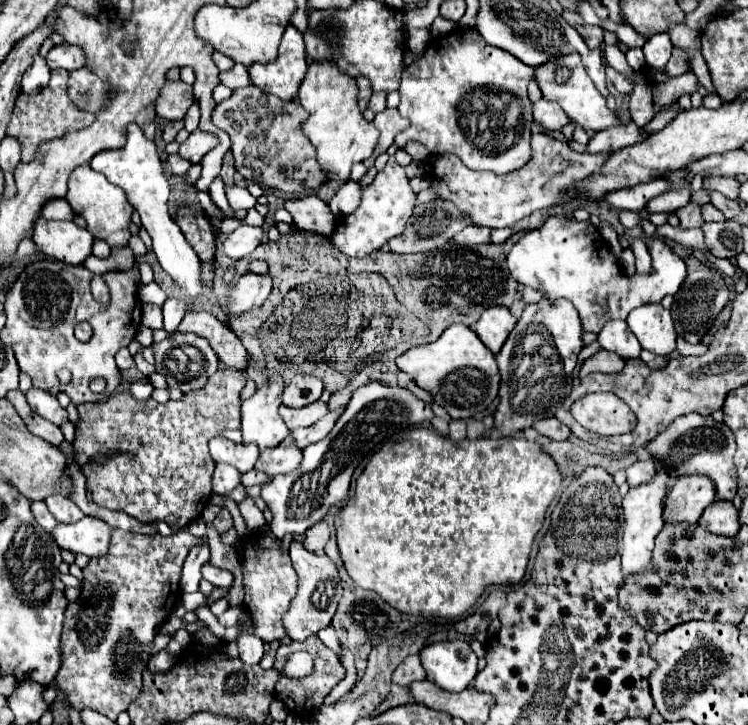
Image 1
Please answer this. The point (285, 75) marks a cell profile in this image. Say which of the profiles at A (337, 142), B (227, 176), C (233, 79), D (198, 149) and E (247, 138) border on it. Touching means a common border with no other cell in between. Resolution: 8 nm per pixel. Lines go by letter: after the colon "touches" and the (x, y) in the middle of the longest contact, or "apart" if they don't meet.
A: touches (302, 80)
B: apart
C: touches (249, 75)
D: apart
E: touches (271, 93)

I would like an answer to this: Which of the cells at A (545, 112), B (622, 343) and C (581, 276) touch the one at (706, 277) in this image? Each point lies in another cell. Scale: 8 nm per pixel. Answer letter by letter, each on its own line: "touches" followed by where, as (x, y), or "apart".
A: apart
B: apart
C: touches (685, 277)

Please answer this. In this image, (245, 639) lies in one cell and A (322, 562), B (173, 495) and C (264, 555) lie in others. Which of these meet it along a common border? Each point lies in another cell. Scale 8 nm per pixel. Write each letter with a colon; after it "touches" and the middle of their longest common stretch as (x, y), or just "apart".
A: apart
B: apart
C: touches (258, 636)

